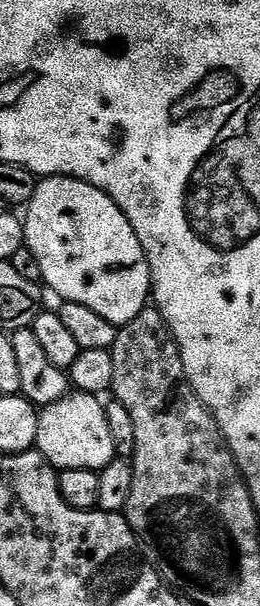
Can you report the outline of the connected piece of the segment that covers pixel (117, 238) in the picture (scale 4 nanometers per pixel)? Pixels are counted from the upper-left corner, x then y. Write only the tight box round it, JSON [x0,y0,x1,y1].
[24,177,152,327]

